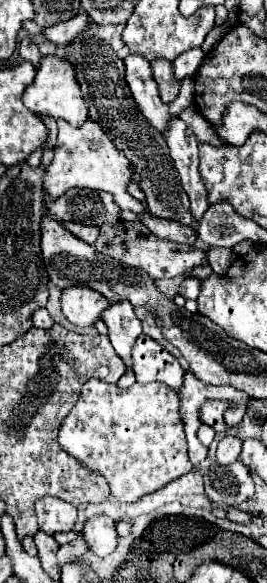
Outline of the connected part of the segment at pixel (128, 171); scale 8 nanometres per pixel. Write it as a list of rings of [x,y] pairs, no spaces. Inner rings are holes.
[[[88,118],[82,128],[74,128],[68,122],[58,120],[58,144],[54,148],[54,160],[44,172],[44,188],[52,198],[58,198],[70,188],[92,188],[104,190],[114,196],[114,202],[120,208],[128,208],[134,214],[144,212],[144,206],[128,194],[128,184],[132,182],[134,170],[130,160],[122,156],[122,150],[114,146],[110,136],[92,120]]]

